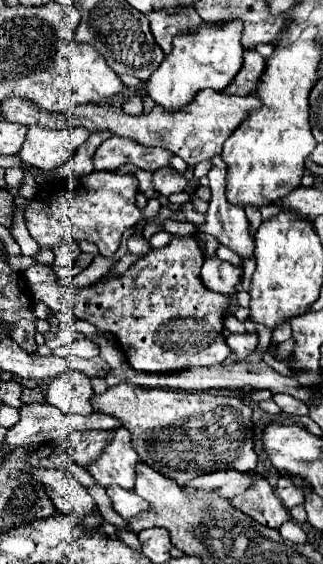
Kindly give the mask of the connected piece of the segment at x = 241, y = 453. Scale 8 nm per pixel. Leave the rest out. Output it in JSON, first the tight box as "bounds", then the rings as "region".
{"bounds":[93,383,259,483],"region":[[[119,383],[93,399],[97,411],[115,415],[133,435],[133,447],[145,465],[163,477],[185,483],[213,471],[253,471],[259,465],[255,453],[253,409],[235,397],[213,397],[209,393],[187,393],[171,389],[149,389]]]}

